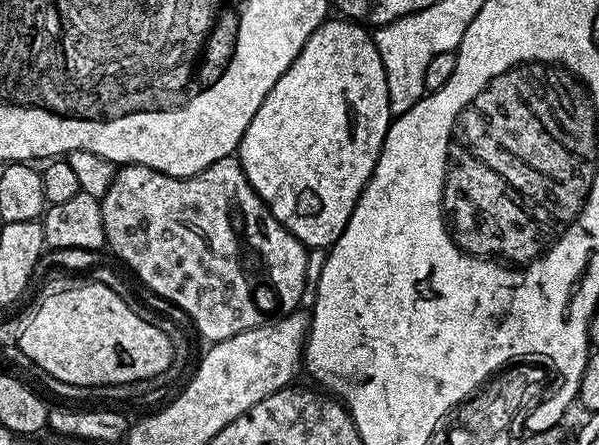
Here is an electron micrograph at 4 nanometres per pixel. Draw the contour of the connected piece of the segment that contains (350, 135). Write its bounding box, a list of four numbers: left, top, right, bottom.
[236,16,391,248]

